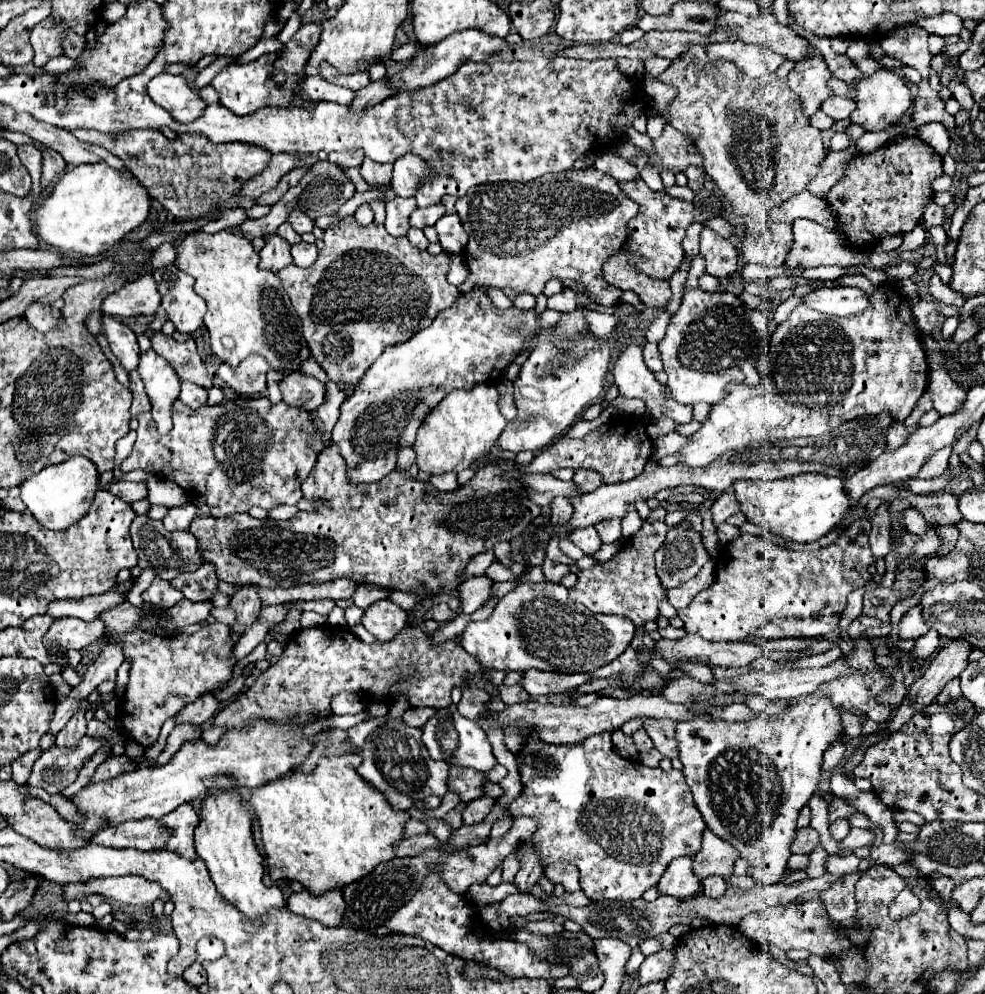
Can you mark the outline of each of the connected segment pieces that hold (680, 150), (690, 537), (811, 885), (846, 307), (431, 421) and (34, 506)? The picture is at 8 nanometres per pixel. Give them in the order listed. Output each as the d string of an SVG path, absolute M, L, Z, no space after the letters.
M666 124L664 134L654 140L654 148L656 152L650 154L650 164L656 164L658 168L672 168L682 172L690 164L702 166L702 156L690 138L684 138L684 134L674 130L670 124Z
M672 528L656 552L656 574L664 588L676 588L694 578L708 560L710 556L694 528Z
M826 872L824 876L819 878L806 878L802 882L794 882L794 884L774 884L774 886L756 886L750 890L742 890L742 888L728 888L724 892L724 896L720 898L708 898L704 894L692 896L692 898L672 898L671 896L658 896L654 902L646 902L644 898L638 900L614 900L614 902L592 902L588 906L582 908L574 908L574 906L550 906L546 902L540 902L536 898L532 898L530 894L514 894L508 896L500 902L500 910L504 910L508 916L528 916L532 912L556 912L558 916L564 916L572 922L578 922L586 934L590 934L590 938L618 938L622 942L626 942L632 948L632 956L628 960L628 974L636 972L638 966L644 962L644 954L640 952L640 944L646 938L658 936L662 932L668 932L674 924L690 924L694 918L704 918L708 922L714 924L738 924L744 916L752 914L752 912L760 912L768 906L780 906L790 902L792 898L798 898L806 892L813 890L828 890L838 878L832 876L830 872Z
M820 288L804 298L814 310L832 316L854 316L870 306L870 300L860 288Z
M476 384L470 390L454 390L450 396L446 396L440 404L436 404L430 414L422 420L418 432L416 432L416 442L412 444L412 450L416 452L416 466L422 472L428 474L444 474L444 472L460 472L470 468L482 454L488 454L498 440L498 434L506 426L506 418L498 410L498 392L492 384Z
M72 456L66 462L48 466L42 472L28 478L20 486L22 490L20 498L24 500L24 504L38 522L50 526L50 530L64 530L66 526L72 526L88 512L94 494L98 492L98 482L100 482L100 474L94 462L90 462L84 456Z

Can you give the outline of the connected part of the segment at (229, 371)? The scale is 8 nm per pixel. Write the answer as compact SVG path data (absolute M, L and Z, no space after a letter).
M254 354L248 356L238 368L230 368L228 364L222 364L218 370L218 376L238 394L262 394L266 390L266 372L268 372L268 362Z

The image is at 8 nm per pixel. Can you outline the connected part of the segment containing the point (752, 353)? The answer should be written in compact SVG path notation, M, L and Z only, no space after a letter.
M688 290L682 296L678 314L670 320L666 336L658 342L662 370L668 374L672 398L680 404L714 404L728 382L758 384L756 360L764 348L768 316L762 310L746 308L738 296L728 292Z

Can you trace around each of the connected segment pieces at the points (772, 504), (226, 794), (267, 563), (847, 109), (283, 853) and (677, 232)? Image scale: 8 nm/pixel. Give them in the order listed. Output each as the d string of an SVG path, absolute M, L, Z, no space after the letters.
M800 474L798 478L780 478L772 482L738 480L734 484L734 494L740 504L740 512L748 522L794 542L814 542L826 536L850 506L844 492L844 480L826 478L824 474Z
M212 776L212 778L204 778L204 786L208 790L206 798L200 804L200 824L196 828L196 854L206 862L212 880L218 888L218 892L232 904L236 906L240 912L244 912L250 920L258 920L260 912L268 912L270 908L282 908L284 904L284 896L280 892L278 886L266 886L262 882L264 876L264 858L260 856L256 844L254 844L254 836L252 836L252 814L246 810L246 806L242 804L242 796L238 792L238 788L234 786L234 778L232 776Z
M332 444L328 446L324 452L320 452L318 456L318 462L314 466L314 470L310 472L310 476L304 480L302 484L302 492L304 492L304 498L308 498L310 502L316 502L316 498L324 498L330 502L328 508L320 506L318 512L298 512L294 518L290 520L284 520L284 522L278 522L278 520L256 520L252 518L250 514L230 514L230 516L224 516L224 518L194 518L190 522L190 532L200 540L200 546L206 550L204 554L204 562L210 562L216 566L216 572L218 572L218 578L222 582L228 582L228 584L258 584L258 586L264 586L264 588L290 588L290 586L300 586L300 584L322 584L322 582L328 582L328 580L334 580L334 578L350 578L354 580L356 584L376 584L376 586L382 586L382 588L388 588L388 590L406 590L406 592L418 592L422 600L428 600L428 598L434 598L436 592L442 588L444 592L446 590L454 590L458 584L460 584L460 570L472 560L472 556L492 548L494 544L498 542L504 542L504 540L512 540L516 536L520 536L524 532L524 528L540 514L540 508L536 504L532 504L526 496L526 488L518 482L518 480L508 480L508 478L502 478L502 474L498 474L498 466L486 466L486 468L480 468L474 476L472 482L468 482L466 486L460 486L458 490L454 492L440 492L436 490L430 482L418 482L416 478L412 478L408 474L408 470L394 470L390 472L386 478L382 478L380 482L376 484L366 484L366 486L354 486L352 482L346 482L346 476L344 476L344 462L342 462L342 456L338 454L338 448Z
M828 96L822 102L820 110L834 120L848 120L850 114L856 110L856 102L846 96Z
M358 754L322 758L312 774L294 772L252 792L250 808L260 820L264 850L274 882L280 878L298 880L312 896L320 896L330 890L342 890L344 886L370 874L380 862L388 862L396 856L394 844L404 838L404 826L410 816L406 812L396 812L380 790L362 780L356 772L358 766Z
M642 178L632 182L622 182L620 186L626 192L626 196L640 206L640 212L628 222L628 240L622 250L634 252L638 256L638 260L634 262L634 268L638 268L648 278L670 280L672 274L682 264L682 240L688 226L694 222L706 222L710 218L710 210L712 210L712 216L716 214L714 208L708 208L706 204L684 202L668 196L666 192L654 192L646 186Z

